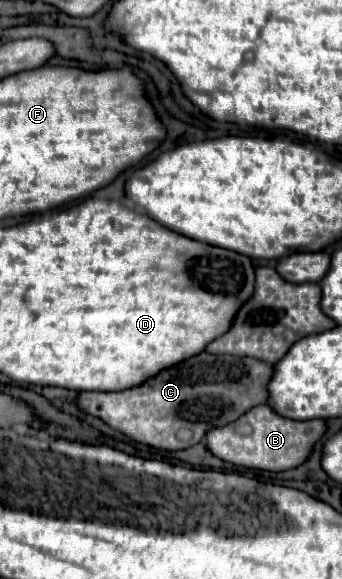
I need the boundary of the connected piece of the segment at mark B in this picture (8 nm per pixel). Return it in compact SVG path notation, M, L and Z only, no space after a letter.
M260 404L252 410L248 410L248 414L244 414L244 418L238 418L236 422L228 424L228 426L206 432L204 444L214 456L218 456L220 460L230 462L234 466L282 472L282 470L300 466L308 458L314 442L324 434L324 430L326 430L324 420L298 422L298 420L278 416L268 404Z

